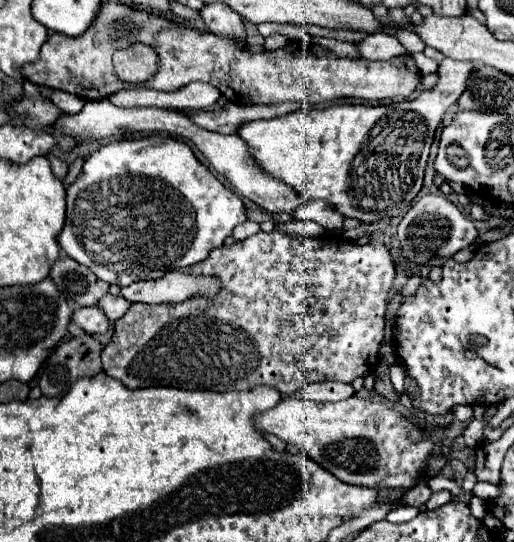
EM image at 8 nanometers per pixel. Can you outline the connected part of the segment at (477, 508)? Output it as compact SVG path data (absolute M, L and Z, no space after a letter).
M472 496L472 498L470 498L470 504L468 504L468 508L470 508L470 512L472 512L472 516L474 516L474 518L478 518L478 520L484 520L484 514L486 514L484 500L480 500L480 498Z

